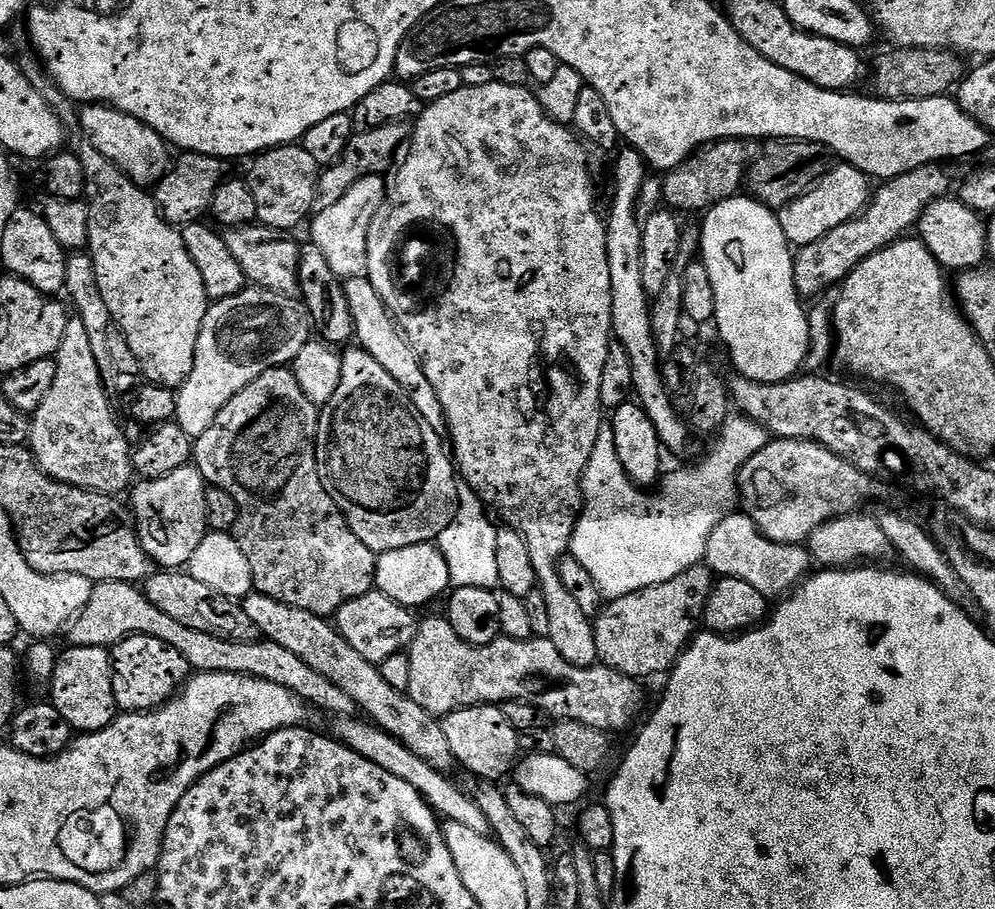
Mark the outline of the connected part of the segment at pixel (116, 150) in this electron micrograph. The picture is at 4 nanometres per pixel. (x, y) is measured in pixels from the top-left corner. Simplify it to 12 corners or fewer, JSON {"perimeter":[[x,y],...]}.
{"perimeter":[[106,104],[79,110],[91,151],[134,183],[168,174],[170,145]]}

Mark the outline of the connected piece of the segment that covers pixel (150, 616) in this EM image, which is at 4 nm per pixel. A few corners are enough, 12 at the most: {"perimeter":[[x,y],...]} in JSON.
{"perimeter":[[105,580],[67,629],[77,648],[128,636],[174,646],[189,669],[262,678],[352,718],[346,690],[263,638],[234,642]]}

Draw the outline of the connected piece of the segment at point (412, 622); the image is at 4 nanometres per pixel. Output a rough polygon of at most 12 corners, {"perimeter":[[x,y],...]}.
{"perimeter":[[375,590],[334,627],[366,662],[411,648],[418,616]]}

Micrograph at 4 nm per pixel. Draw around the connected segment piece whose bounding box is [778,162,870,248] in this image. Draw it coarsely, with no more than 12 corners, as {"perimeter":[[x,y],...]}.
{"perimeter":[[829,167],[779,209],[801,248],[868,207],[870,177]]}

